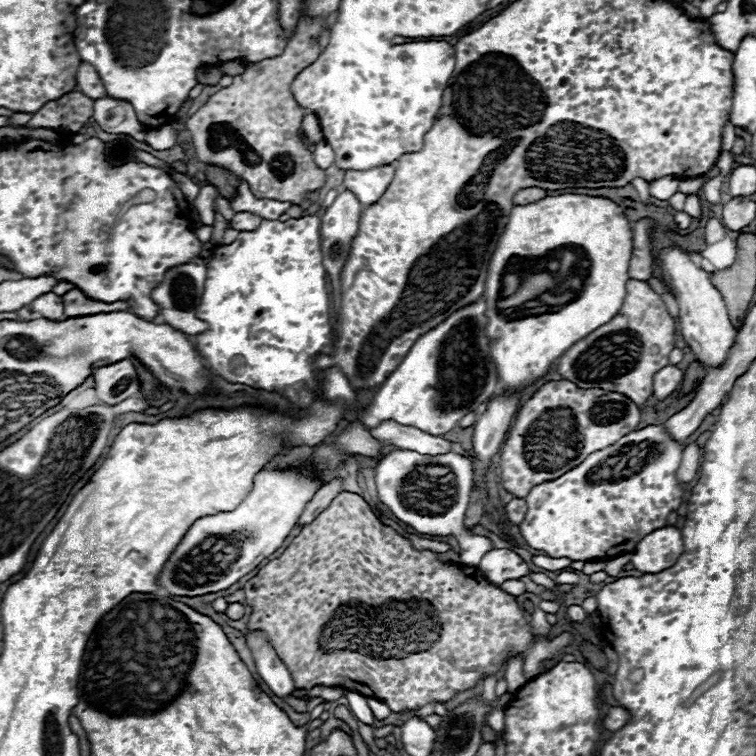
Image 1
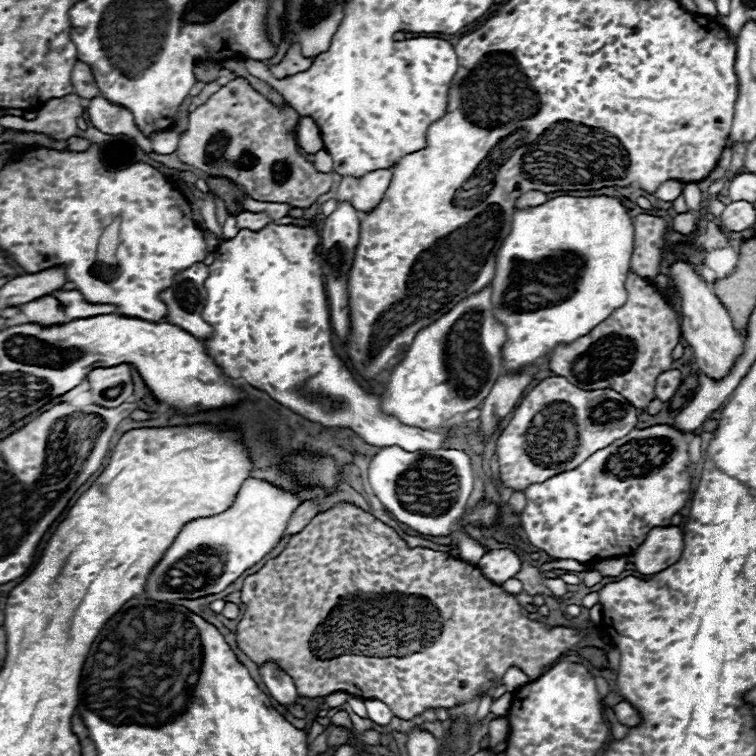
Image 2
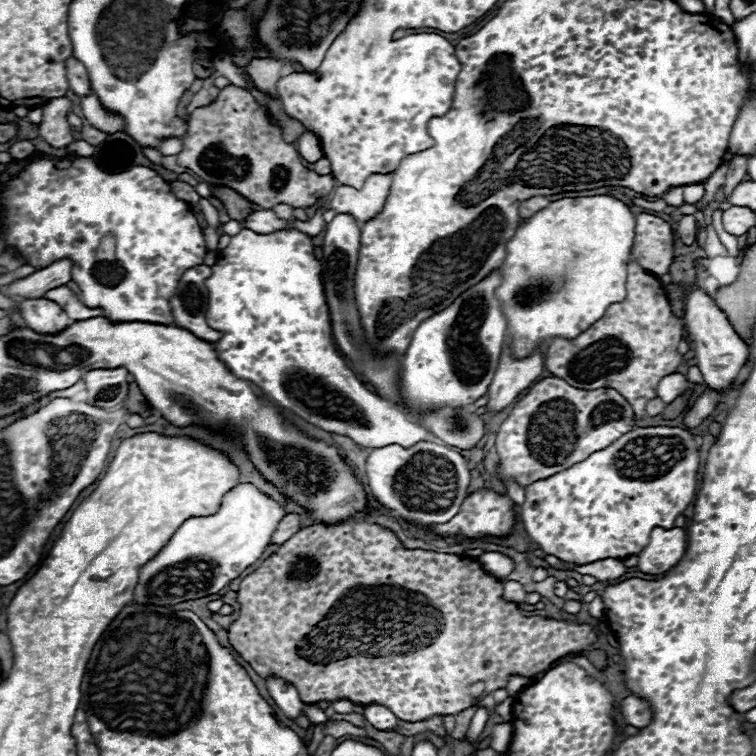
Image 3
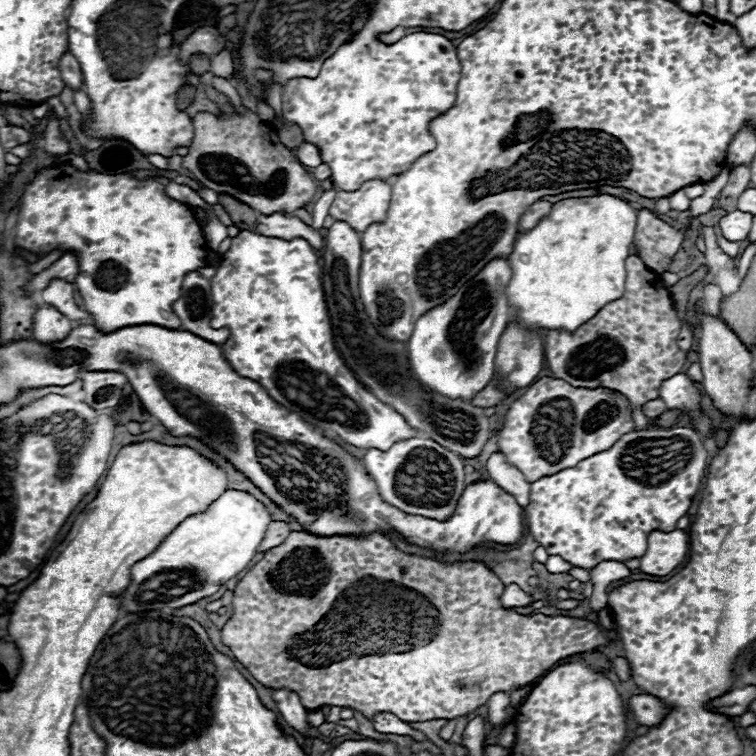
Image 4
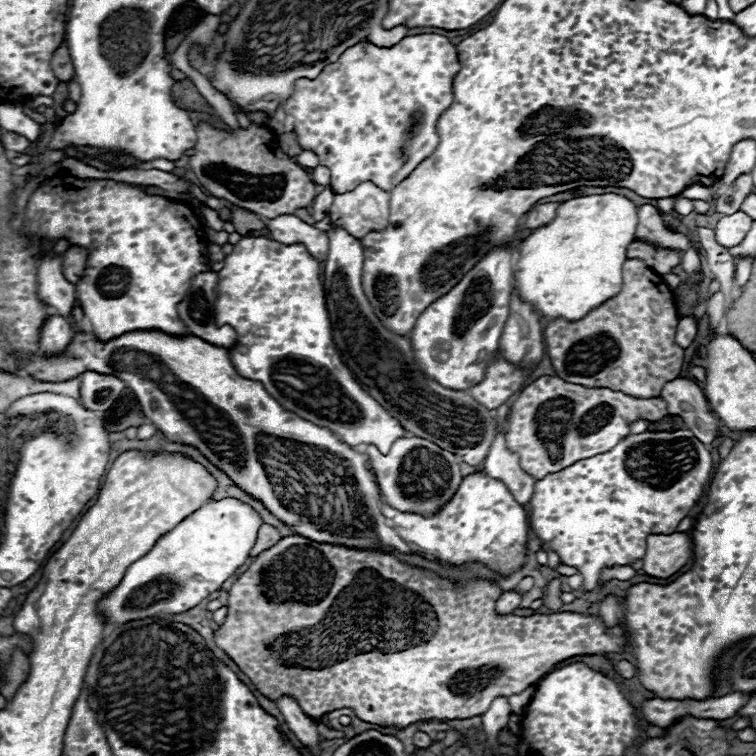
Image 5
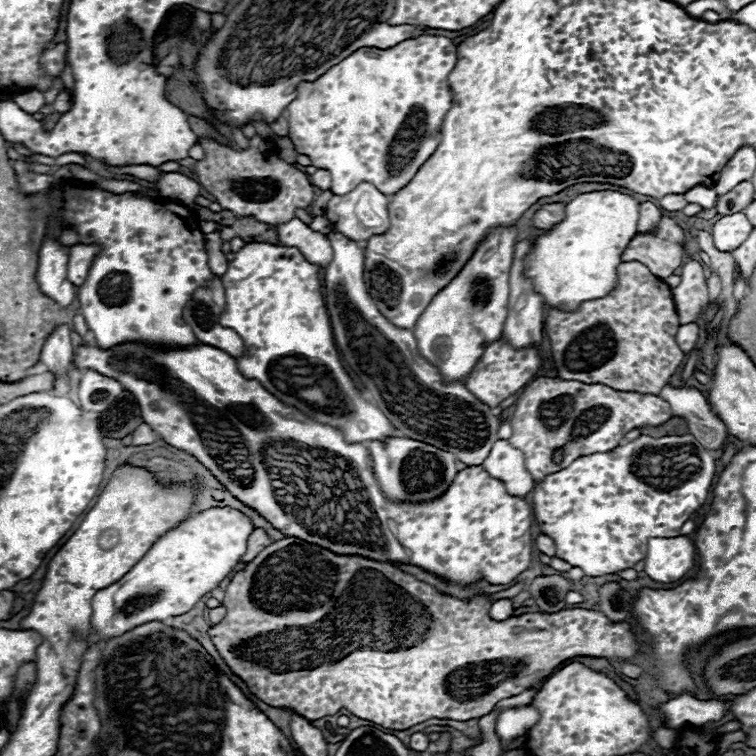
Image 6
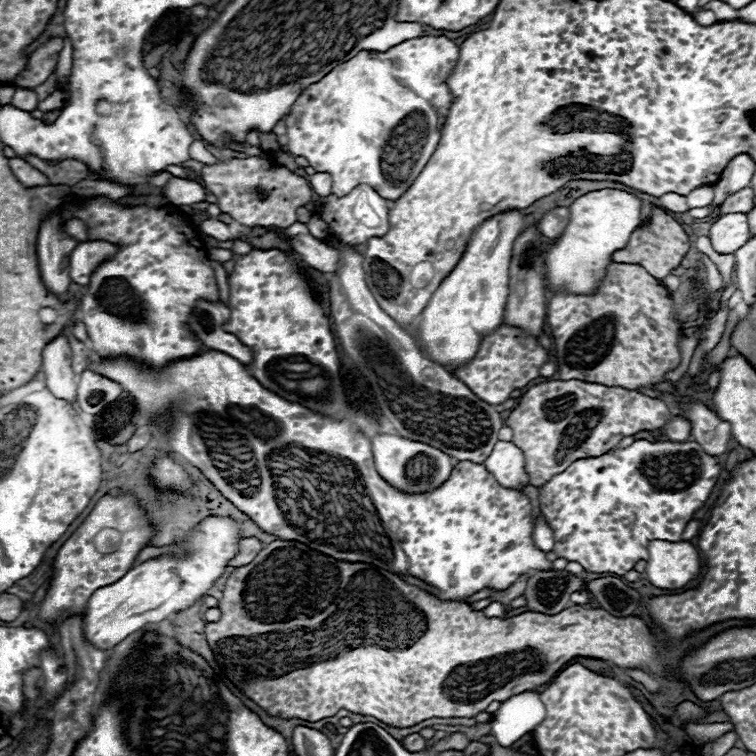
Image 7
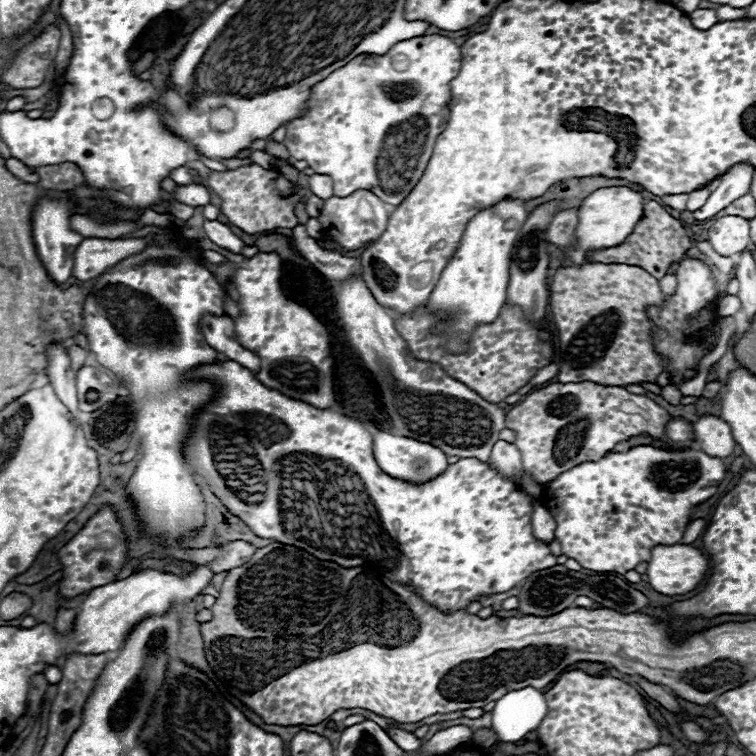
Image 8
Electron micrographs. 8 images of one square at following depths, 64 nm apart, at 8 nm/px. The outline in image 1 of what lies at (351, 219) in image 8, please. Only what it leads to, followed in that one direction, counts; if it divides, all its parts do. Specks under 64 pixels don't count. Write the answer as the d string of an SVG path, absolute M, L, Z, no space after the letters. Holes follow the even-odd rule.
M394 164L374 166L370 170L348 170L342 188L350 188L358 196L358 200L362 200L362 206L368 206L378 202L378 198L392 182L392 176Z

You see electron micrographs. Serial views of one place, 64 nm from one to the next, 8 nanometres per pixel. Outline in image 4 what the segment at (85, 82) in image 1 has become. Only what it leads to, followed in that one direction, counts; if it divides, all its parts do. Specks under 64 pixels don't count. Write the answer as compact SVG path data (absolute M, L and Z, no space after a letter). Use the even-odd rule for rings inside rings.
M66 52L64 58L60 60L60 72L62 72L62 80L72 88L72 90L80 90L84 80L82 80L82 68L80 64L76 62L76 58Z

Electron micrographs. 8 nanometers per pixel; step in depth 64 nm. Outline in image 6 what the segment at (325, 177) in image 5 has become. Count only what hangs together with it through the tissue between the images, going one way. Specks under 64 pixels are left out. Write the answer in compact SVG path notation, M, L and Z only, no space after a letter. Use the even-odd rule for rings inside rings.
M318 168L314 174L310 174L310 182L320 190L330 190L330 172Z

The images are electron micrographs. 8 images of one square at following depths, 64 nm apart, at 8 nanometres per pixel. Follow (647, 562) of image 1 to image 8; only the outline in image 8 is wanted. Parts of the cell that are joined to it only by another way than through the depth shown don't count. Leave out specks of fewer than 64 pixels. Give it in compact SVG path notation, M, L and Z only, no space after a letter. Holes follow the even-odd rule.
M658 544L648 562L648 582L656 592L674 596L694 590L708 570L708 560L690 544Z

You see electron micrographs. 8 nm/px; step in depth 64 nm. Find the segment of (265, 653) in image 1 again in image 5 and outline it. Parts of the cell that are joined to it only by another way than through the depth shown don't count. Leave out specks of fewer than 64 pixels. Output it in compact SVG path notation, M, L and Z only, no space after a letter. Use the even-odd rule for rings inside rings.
M282 696L276 700L288 728L296 734L296 738L306 744L312 752L316 752L316 746L320 742L320 734L316 730L316 724L310 716L306 716L302 712L302 708L298 706L298 702L292 698L292 696Z

